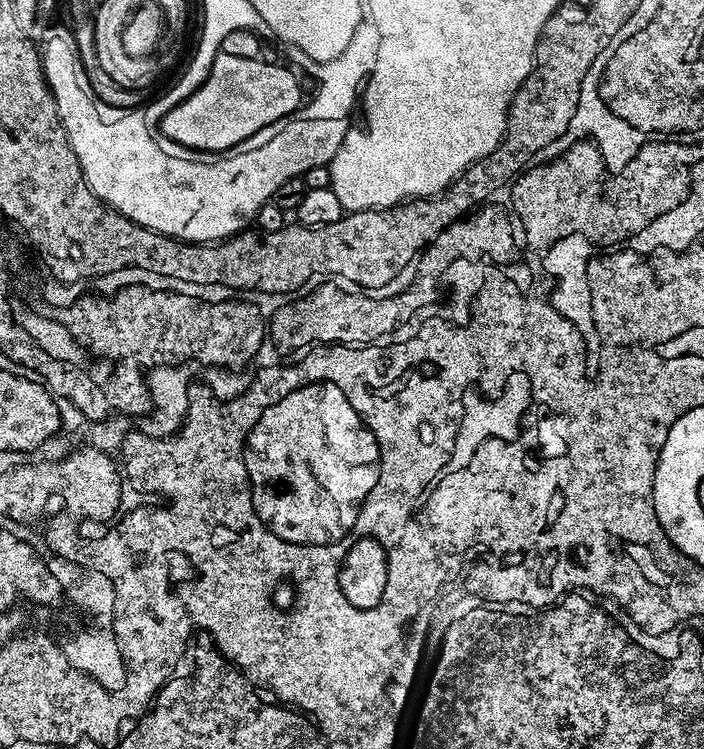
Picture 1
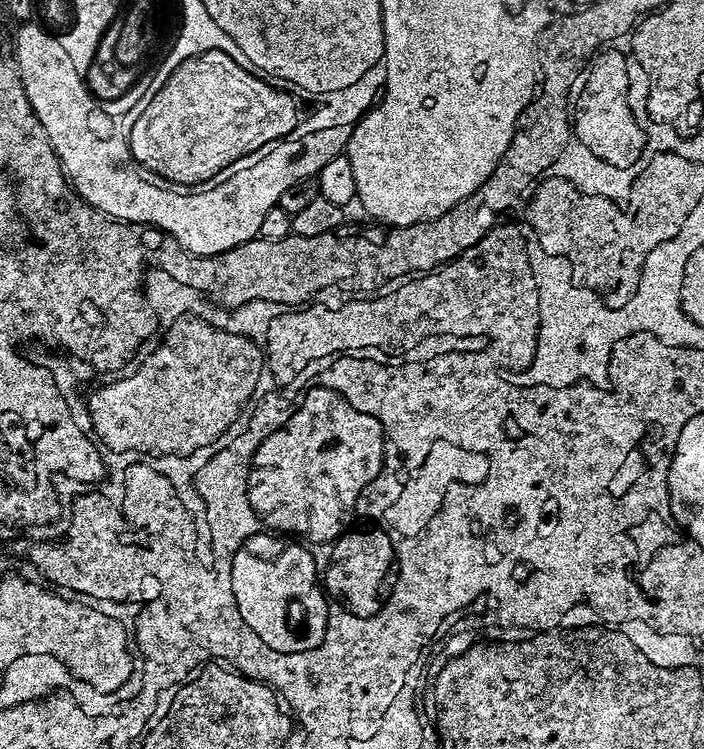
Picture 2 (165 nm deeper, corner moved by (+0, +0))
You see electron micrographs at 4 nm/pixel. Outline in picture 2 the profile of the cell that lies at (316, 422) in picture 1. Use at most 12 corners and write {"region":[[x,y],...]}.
{"region":[[309,388],[258,446],[250,506],[313,545],[349,531],[378,418]]}

